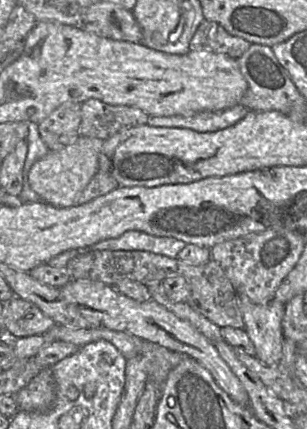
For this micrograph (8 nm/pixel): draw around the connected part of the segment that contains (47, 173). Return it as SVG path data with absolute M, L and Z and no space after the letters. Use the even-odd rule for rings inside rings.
M79 137L72 144L58 151L50 151L36 161L28 173L28 183L41 201L50 205L66 208L76 205L76 202L99 171L99 154L104 140L90 137Z

